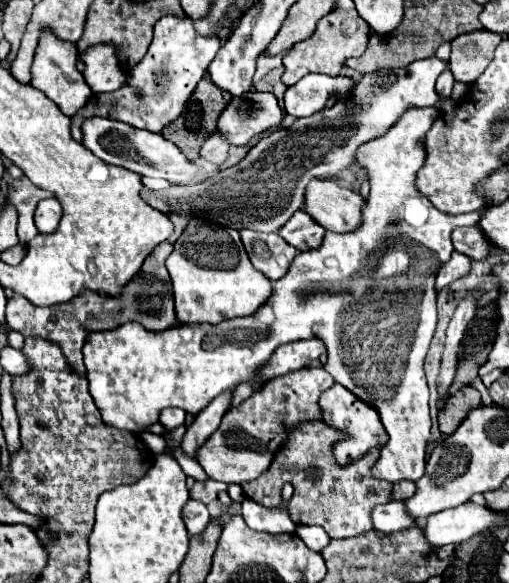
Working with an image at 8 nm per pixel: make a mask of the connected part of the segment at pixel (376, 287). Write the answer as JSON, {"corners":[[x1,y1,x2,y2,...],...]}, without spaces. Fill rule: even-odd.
{"corners":[[410,107,382,137,358,147,356,161,370,177,370,195,362,209,360,227,350,233,328,231,320,249,298,253,288,273,272,283,270,299,254,315,226,319,218,325,183,324,183,329,182,325,177,325,156,333,146,331,140,323,124,323,112,331,88,335,84,345,86,378,89,391,102,413,102,421,116,429,142,433,158,421,160,411,166,407,184,407,186,413,196,417,212,399,244,381,252,383,254,391,260,391,264,387,264,381,260,381,260,369,280,345,296,339,318,337,326,343,328,355,338,355,338,359,328,359,324,369,336,383,372,403,380,411,382,425,390,435,390,441,372,467,372,477,390,483,420,479,420,475,424,475,426,443,430,439,428,385,422,363,436,329,434,279,438,267,454,253,450,241,452,229,476,225,480,221,480,213,446,215,432,207,432,203,416,189,416,173,426,163,424,137,438,115,438,109,434,107]]}

